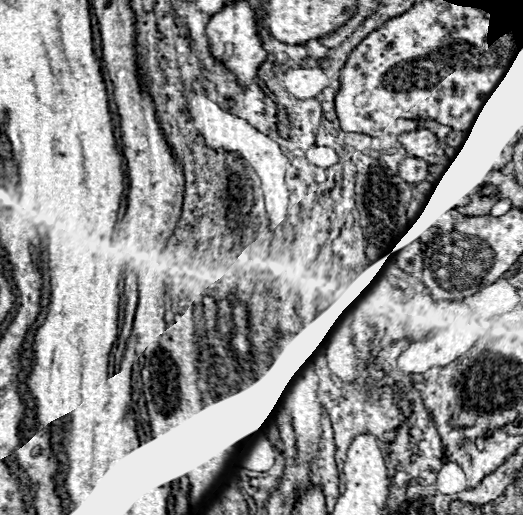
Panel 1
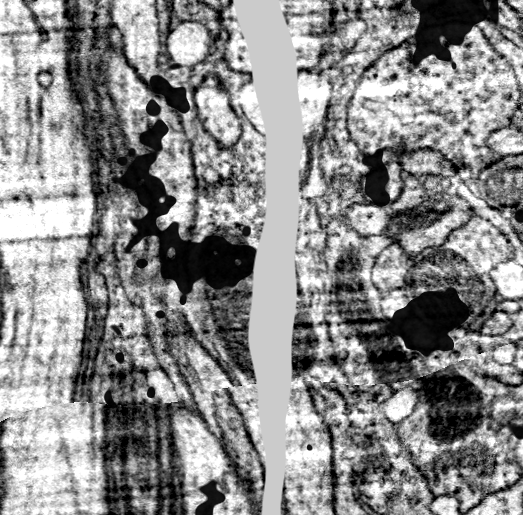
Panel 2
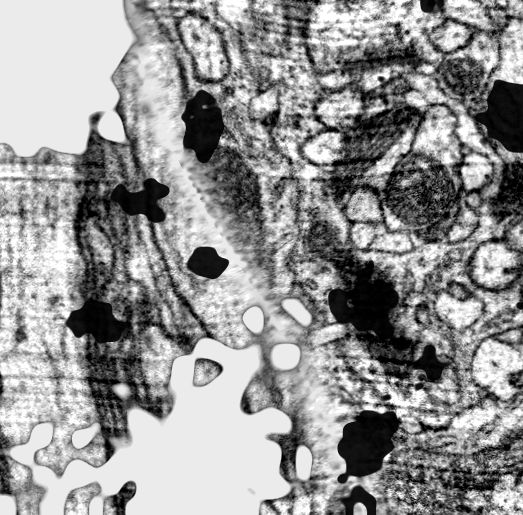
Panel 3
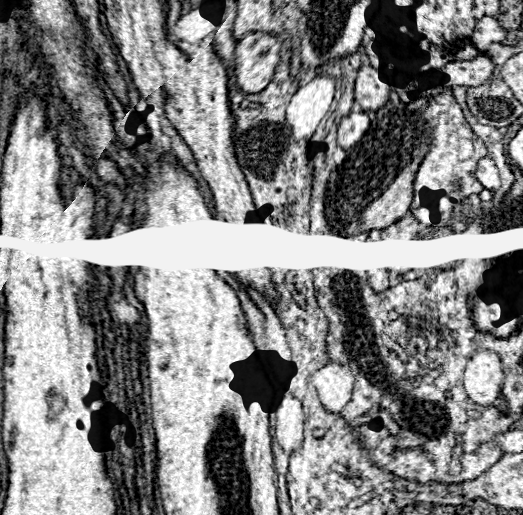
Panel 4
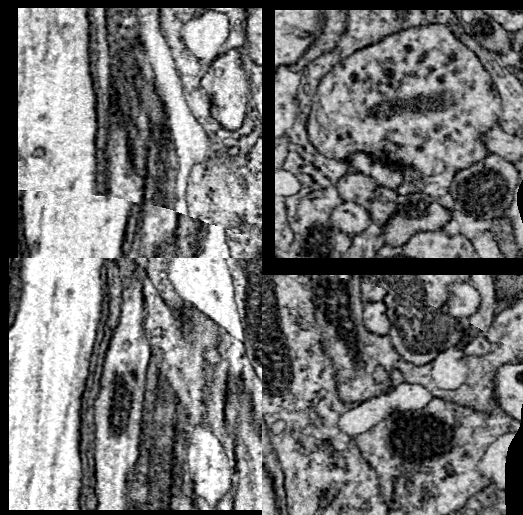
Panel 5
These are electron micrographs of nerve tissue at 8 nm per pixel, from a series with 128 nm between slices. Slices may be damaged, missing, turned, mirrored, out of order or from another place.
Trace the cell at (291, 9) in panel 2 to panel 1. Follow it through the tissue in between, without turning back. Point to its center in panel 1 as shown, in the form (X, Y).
(310, 9)

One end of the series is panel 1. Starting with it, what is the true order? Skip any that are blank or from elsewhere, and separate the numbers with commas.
1, 5, 2, 3, 4

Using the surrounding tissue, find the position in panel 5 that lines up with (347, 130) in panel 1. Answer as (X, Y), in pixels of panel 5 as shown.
(323, 161)

